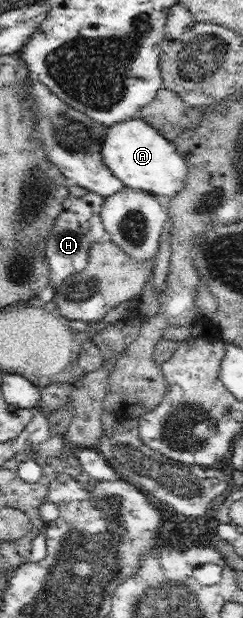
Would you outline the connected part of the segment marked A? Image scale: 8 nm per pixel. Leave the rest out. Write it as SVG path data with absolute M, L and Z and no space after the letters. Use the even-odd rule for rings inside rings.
M140 117L109 127L101 148L101 157L113 176L131 189L149 192L155 197L173 198L185 187L187 164L177 153L176 143L165 139Z

